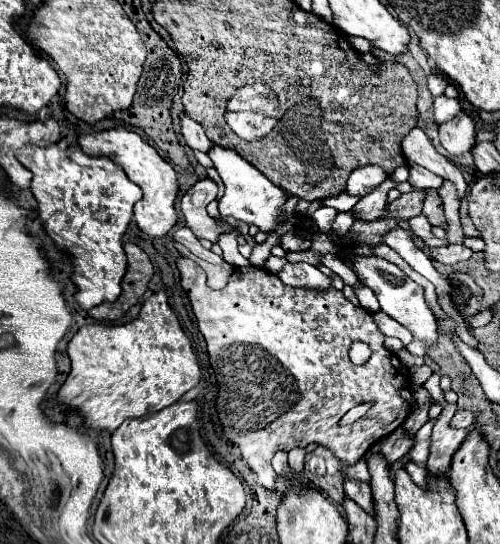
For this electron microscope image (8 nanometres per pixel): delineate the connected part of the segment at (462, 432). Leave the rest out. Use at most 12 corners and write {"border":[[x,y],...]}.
{"border":[[456,404],[442,408],[433,427],[427,469],[449,469],[451,457],[471,429],[450,421]]}

